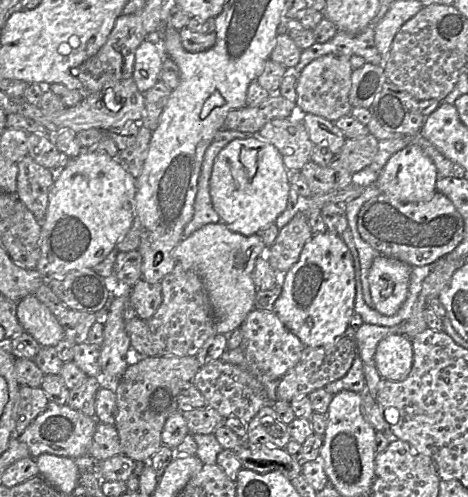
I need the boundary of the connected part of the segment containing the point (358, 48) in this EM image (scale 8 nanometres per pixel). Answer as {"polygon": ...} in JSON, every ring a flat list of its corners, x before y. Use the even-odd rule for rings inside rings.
{"polygon":[[366,27,357,34,350,34,338,30,336,35,325,43,314,43,309,48,301,51,298,64,287,68,287,73,297,76,302,69,313,60,328,54,351,57,361,56,366,62,381,65,382,58,374,41,375,29]]}

